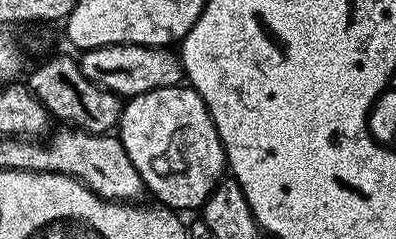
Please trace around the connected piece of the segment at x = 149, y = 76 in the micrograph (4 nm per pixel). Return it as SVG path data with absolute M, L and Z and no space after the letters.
M100 46L84 51L79 58L83 76L112 94L128 100L155 88L182 85L181 59L172 49L163 46Z

